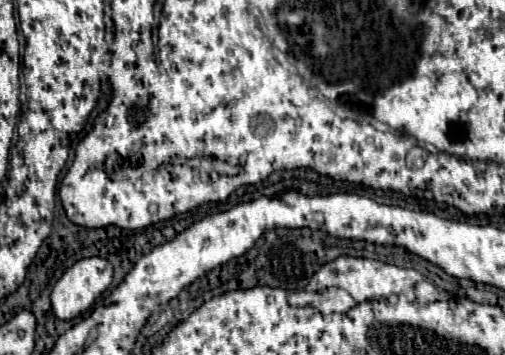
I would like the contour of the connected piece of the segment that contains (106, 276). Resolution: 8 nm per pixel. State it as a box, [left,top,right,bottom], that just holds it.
[50,258,110,320]

